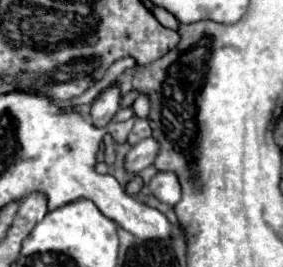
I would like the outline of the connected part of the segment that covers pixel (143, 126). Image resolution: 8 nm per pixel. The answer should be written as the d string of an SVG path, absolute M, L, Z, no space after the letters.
M137 119L133 129L131 129L131 133L129 133L129 137L127 137L127 143L135 145L145 137L151 137L151 127L147 125L147 119Z

